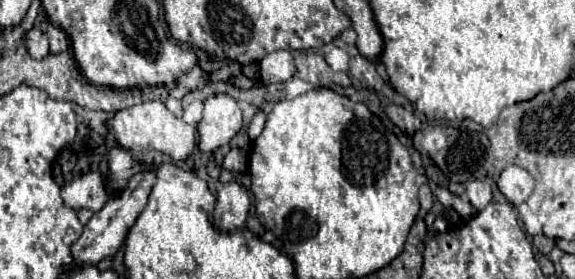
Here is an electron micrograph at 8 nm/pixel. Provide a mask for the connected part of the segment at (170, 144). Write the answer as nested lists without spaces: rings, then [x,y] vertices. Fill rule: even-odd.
[[[147,101],[141,105],[133,105],[131,109],[117,111],[111,121],[107,121],[107,129],[115,135],[117,143],[123,149],[141,153],[141,151],[161,151],[169,155],[173,161],[185,161],[193,155],[197,147],[197,129],[183,119],[175,117],[161,101]]]

